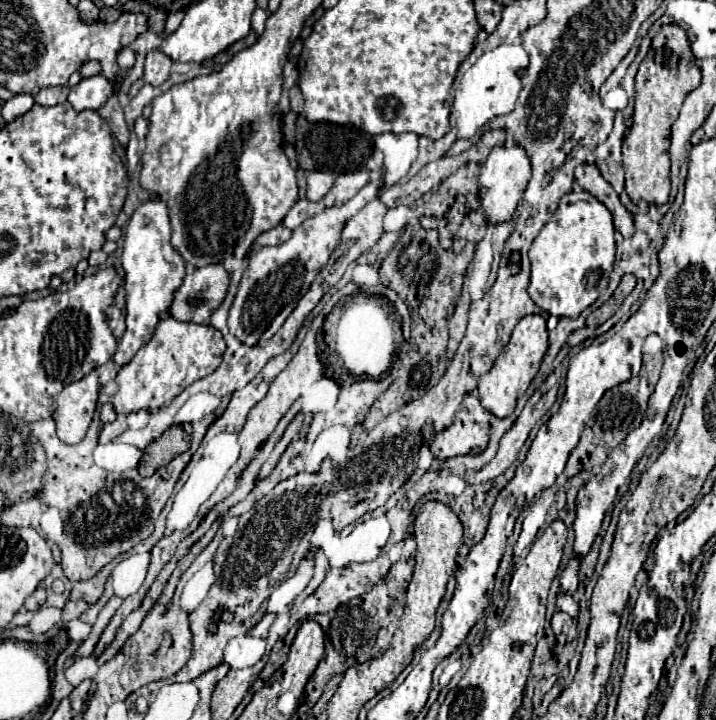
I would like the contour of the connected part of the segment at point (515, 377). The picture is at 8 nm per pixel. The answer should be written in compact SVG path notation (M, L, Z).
M532 314L532 316L524 316L514 332L510 342L504 346L502 354L498 356L498 360L494 362L492 370L488 374L484 374L478 382L478 394L480 394L480 404L492 412L498 418L506 418L514 412L516 400L528 390L532 378L536 376L540 362L544 358L548 350L548 330L546 330L546 320L540 314Z

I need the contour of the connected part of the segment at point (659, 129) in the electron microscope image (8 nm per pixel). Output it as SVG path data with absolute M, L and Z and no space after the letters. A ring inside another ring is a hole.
M666 24L652 38L652 48L636 74L636 108L630 134L624 140L622 156L626 170L626 192L634 204L646 202L662 206L670 194L670 128L678 118L688 92L700 84L700 68L690 50L686 30L678 24Z

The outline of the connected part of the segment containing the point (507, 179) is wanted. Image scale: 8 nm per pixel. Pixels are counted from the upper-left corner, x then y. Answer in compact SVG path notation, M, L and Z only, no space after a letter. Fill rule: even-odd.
M500 146L494 148L488 160L482 164L480 178L478 178L478 196L484 208L484 216L488 224L502 224L510 222L516 212L516 204L522 198L526 184L530 180L530 160L520 146Z

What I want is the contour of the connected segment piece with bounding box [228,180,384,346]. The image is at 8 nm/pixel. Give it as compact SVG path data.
M380 180L368 182L346 204L326 208L324 212L304 220L292 232L292 238L286 240L284 244L264 246L256 250L250 258L250 264L242 276L238 294L230 308L230 316L228 316L230 334L234 334L246 346L254 346L254 344L270 340L280 330L280 326L290 316L290 312L296 308L298 300L306 294L306 290L314 282L320 268L328 262L332 250L338 246L340 232L346 220L352 218L352 214L356 214L360 208L364 208L372 198L376 198L382 186L384 182Z

